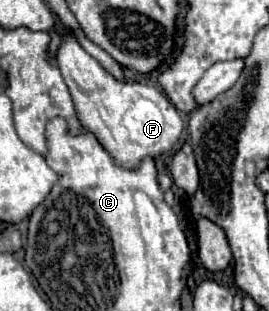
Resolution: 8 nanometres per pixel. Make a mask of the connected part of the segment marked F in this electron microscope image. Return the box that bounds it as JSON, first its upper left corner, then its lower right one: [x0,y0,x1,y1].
[57,28,183,168]

